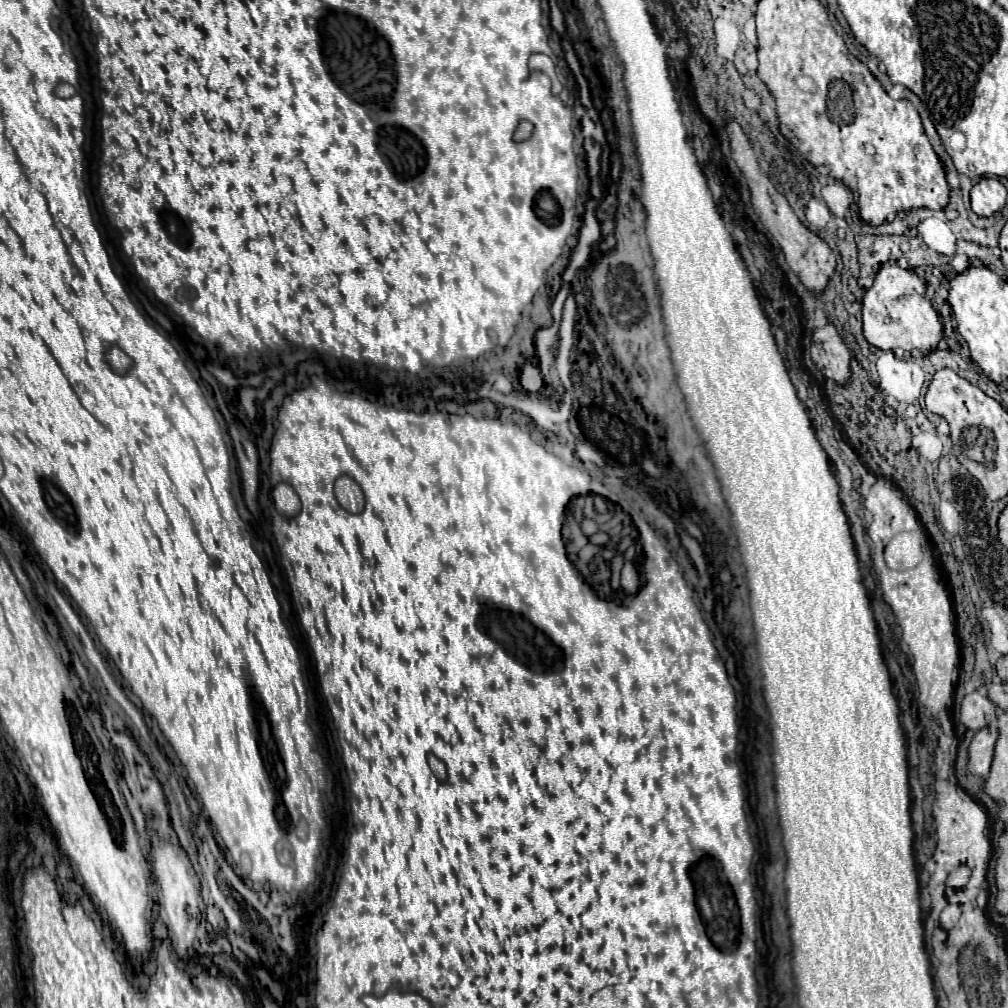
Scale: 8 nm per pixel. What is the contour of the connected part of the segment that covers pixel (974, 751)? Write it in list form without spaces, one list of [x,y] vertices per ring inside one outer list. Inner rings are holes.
[[[994,725],[984,727],[974,735],[974,739],[970,743],[970,761],[968,761],[970,773],[980,775],[980,777],[988,777],[992,757],[994,757],[996,739],[998,739],[998,729]]]

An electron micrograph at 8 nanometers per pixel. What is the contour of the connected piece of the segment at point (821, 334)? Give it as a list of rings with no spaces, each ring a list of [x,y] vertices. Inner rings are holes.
[[[834,325],[816,329],[812,337],[812,361],[824,373],[824,377],[836,381],[838,385],[848,385],[852,379],[850,371],[850,349],[844,345],[842,337]]]

